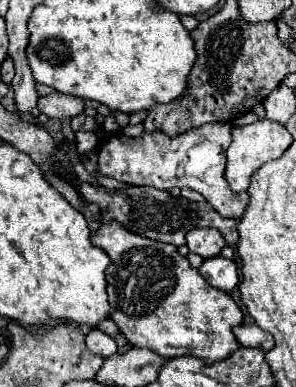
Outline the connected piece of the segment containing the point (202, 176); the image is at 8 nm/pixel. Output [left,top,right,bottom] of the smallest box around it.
[99,122,249,218]

